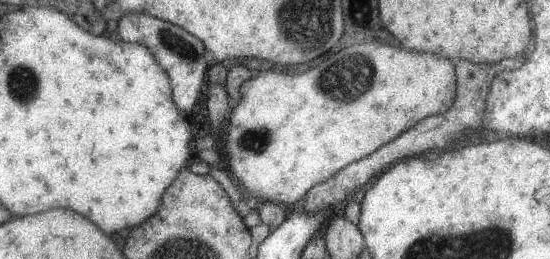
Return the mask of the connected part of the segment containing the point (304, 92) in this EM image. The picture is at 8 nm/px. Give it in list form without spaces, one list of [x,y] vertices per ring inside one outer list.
[[[379,42],[343,48],[301,74],[259,72],[241,84],[238,100],[229,109],[225,136],[229,170],[251,196],[290,209],[297,206],[313,185],[327,180],[349,163],[365,158],[423,117],[447,112],[455,93],[456,76],[447,58],[415,54]]]

